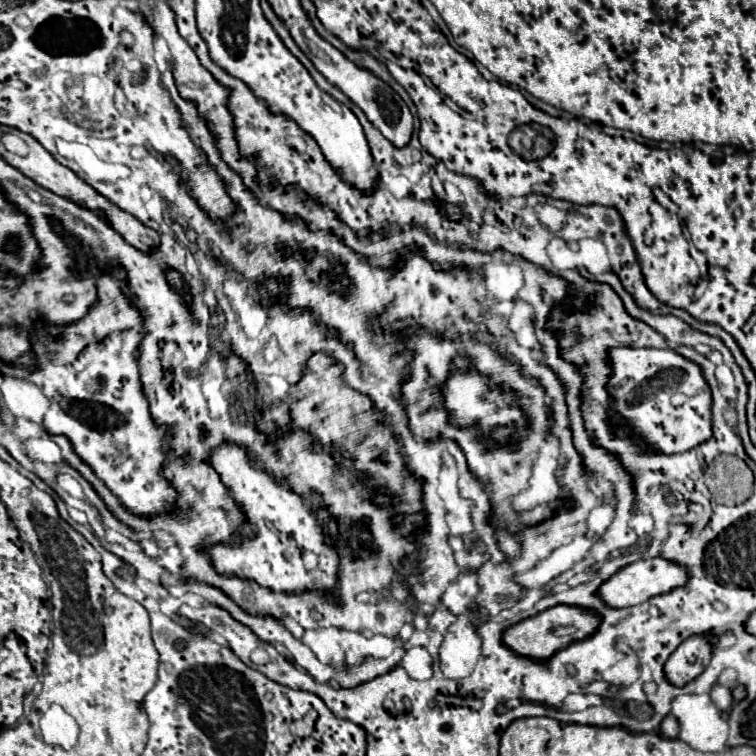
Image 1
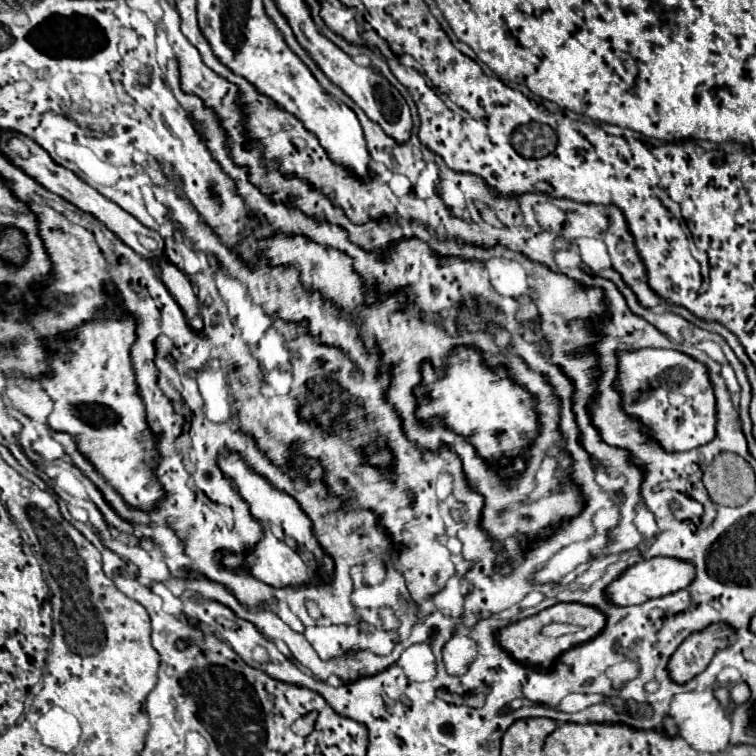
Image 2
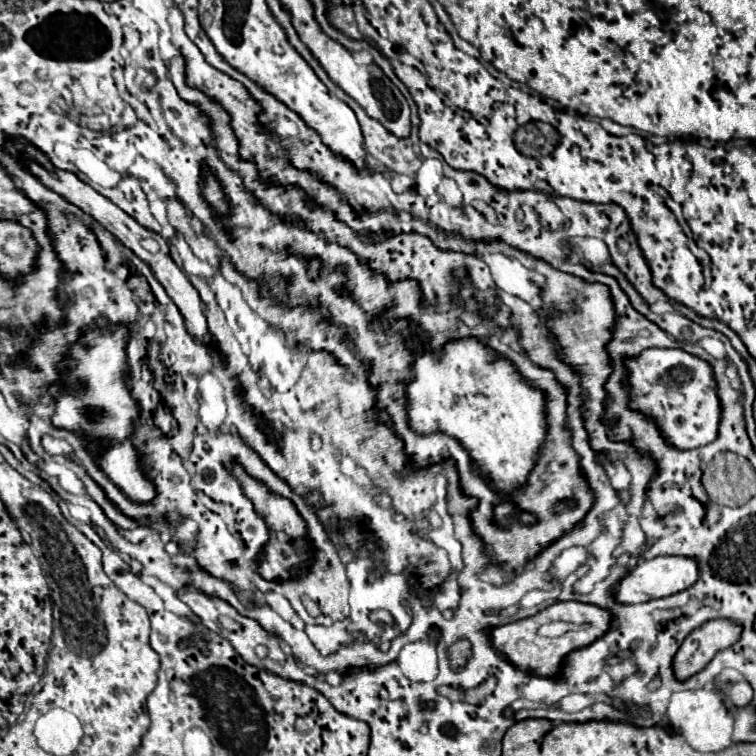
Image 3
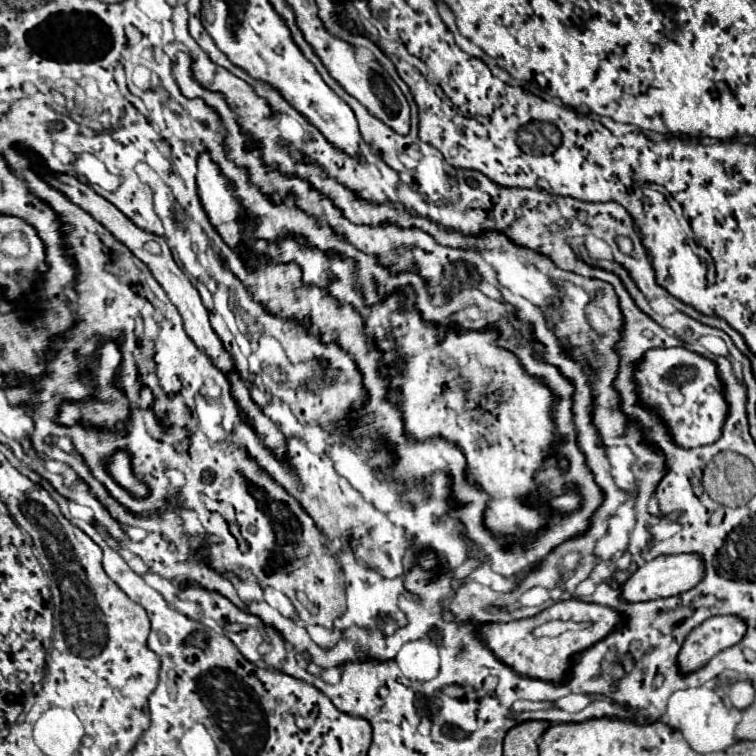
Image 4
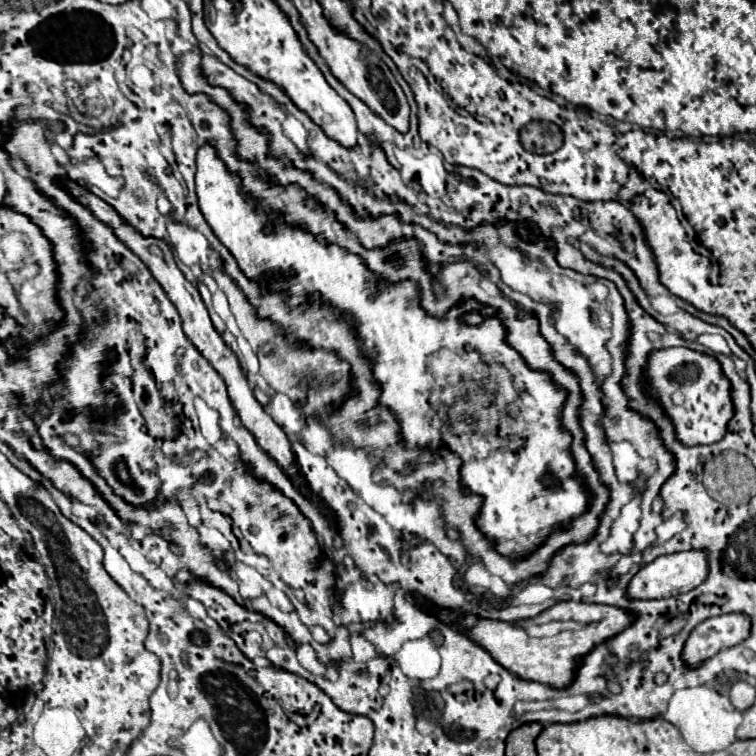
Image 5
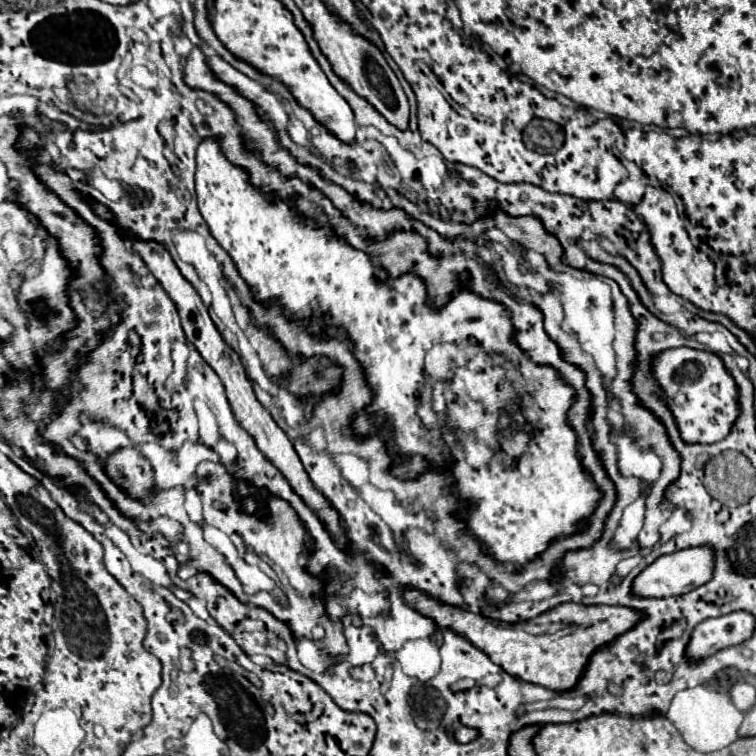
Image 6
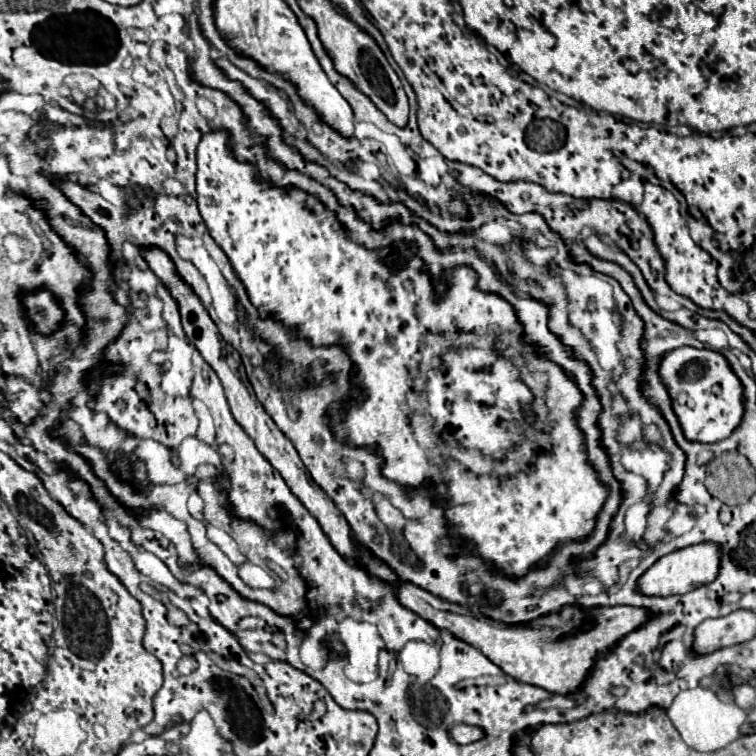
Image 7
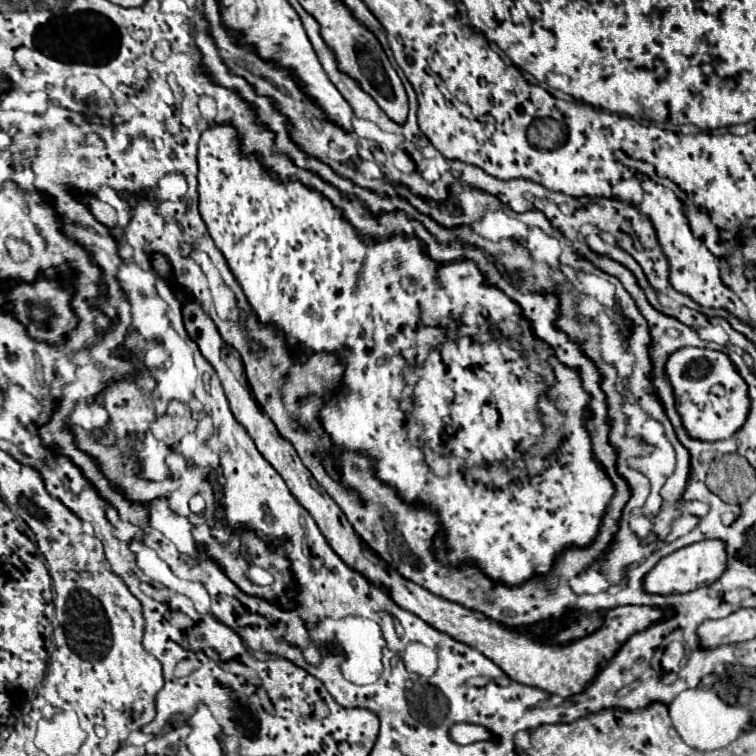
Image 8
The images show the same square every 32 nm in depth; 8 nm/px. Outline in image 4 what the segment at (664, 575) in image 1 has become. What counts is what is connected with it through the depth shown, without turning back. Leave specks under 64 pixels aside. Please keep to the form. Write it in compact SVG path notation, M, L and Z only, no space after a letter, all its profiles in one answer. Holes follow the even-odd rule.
M670 554L670 556L658 556L650 562L642 562L638 570L628 578L628 582L622 588L622 598L628 602L644 602L644 600L656 600L656 598L668 598L678 596L682 592L688 592L704 578L704 560L700 554Z

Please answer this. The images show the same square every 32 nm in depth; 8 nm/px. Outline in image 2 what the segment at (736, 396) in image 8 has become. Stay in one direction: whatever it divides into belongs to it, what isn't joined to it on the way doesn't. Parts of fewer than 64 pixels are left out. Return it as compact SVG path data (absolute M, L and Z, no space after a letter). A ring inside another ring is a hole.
M644 348L640 352L620 352L620 374L616 386L622 394L624 410L638 416L668 450L684 452L708 444L716 436L716 396L708 378L708 368L678 350Z

